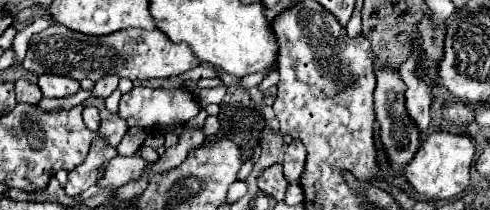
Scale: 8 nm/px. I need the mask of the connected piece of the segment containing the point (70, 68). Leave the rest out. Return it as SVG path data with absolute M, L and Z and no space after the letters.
M52 24L40 34L32 36L28 42L28 52L22 62L24 70L42 76L42 74L58 74L74 80L90 78L98 82L104 76L118 76L128 80L148 80L148 78L168 78L184 74L186 70L198 66L200 60L192 54L186 44L174 44L160 30L142 30L142 28L126 28L120 32L112 32L106 36L88 36L76 30L68 30L62 24Z

